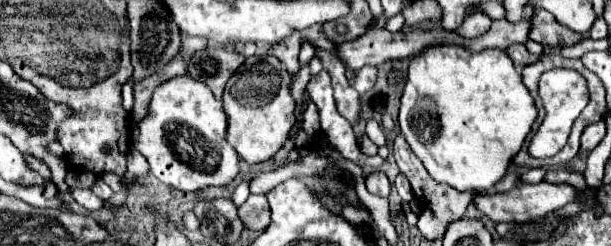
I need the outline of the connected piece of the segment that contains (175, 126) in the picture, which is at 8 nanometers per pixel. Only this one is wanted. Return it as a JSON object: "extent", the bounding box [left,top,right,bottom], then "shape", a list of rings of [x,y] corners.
{"extent":[136,75,240,191],"shape":[[[182,75],[160,83],[138,129],[140,141],[136,149],[146,157],[150,171],[178,191],[220,187],[230,183],[238,173],[240,159],[226,143],[227,115],[222,101],[215,99],[202,79]]]}

